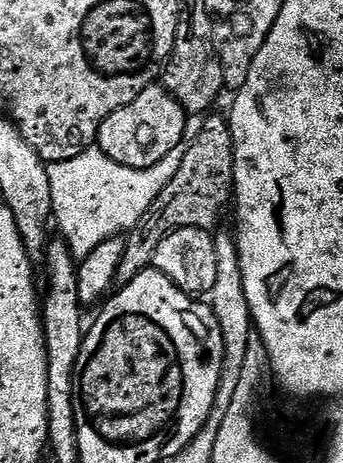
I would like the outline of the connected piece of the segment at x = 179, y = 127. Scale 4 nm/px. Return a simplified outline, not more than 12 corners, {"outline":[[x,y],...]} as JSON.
{"outline":[[146,88],[105,118],[97,147],[148,168],[183,143],[188,115]]}

